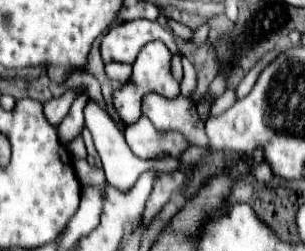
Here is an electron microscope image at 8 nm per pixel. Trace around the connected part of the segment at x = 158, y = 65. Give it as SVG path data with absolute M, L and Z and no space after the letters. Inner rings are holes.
M153 41L149 45L145 45L145 49L139 53L137 61L133 63L133 73L131 73L131 79L121 87L121 89L115 89L111 93L111 103L113 103L113 109L119 117L119 121L127 127L127 125L133 125L139 121L141 117L141 101L147 93L159 93L163 95L165 99L175 99L179 95L179 83L173 79L171 75L171 57L173 53L165 47L165 43L161 41Z

